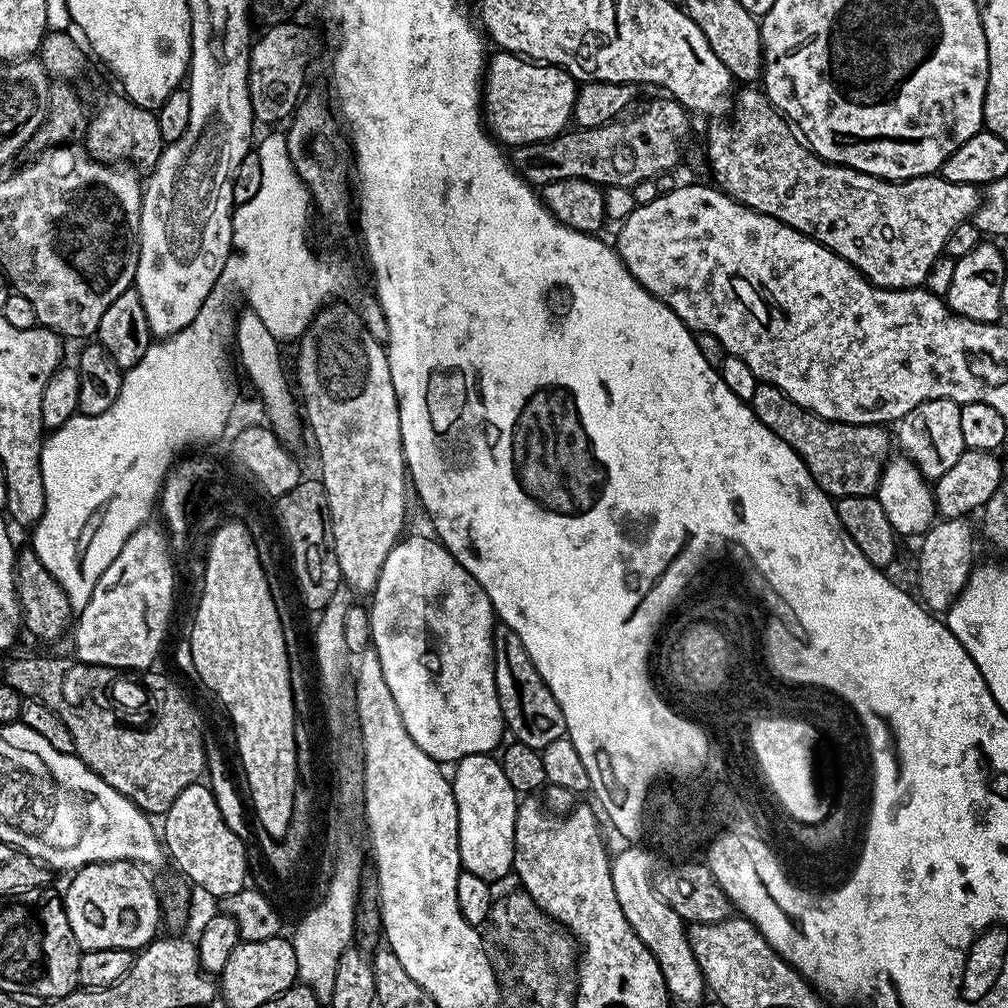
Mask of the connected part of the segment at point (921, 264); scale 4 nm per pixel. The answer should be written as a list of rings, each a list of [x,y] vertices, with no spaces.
[[[744,86],[741,88],[744,89],[741,92],[739,89],[735,93],[734,107],[731,109],[730,119],[727,122],[709,123],[712,125],[708,128],[708,164],[712,167],[713,174],[716,175],[717,181],[715,180],[715,183],[719,185],[723,192],[738,201],[739,204],[745,204],[747,208],[753,208],[754,211],[766,214],[770,218],[778,218],[778,222],[786,222],[786,226],[790,226],[794,230],[814,238],[834,254],[846,258],[846,262],[853,264],[877,288],[921,287],[927,281],[930,274],[930,266],[934,266],[934,262],[939,256],[945,255],[946,238],[950,238],[950,234],[954,231],[954,226],[958,226],[964,220],[972,220],[975,217],[982,199],[981,189],[975,184],[950,182],[939,174],[919,176],[913,180],[883,180],[877,176],[862,174],[853,168],[843,168],[840,164],[831,164],[828,160],[822,159],[821,156],[804,143],[803,139],[794,131],[793,125],[780,115],[780,111],[770,103],[768,97],[764,95],[759,87]]]

